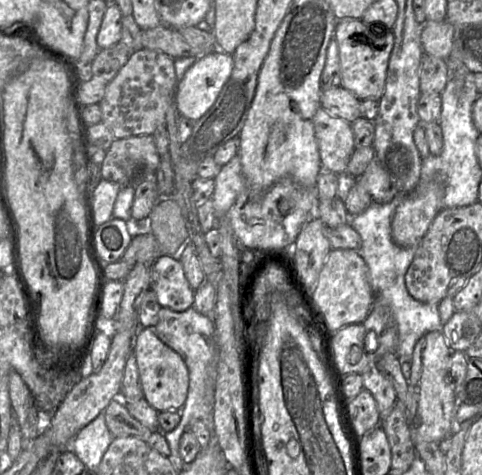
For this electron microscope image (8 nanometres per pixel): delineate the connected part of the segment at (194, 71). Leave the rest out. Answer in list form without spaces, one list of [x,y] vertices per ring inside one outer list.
[[[215,50],[200,57],[178,81],[174,101],[178,112],[198,121],[215,103],[233,70],[233,57]]]

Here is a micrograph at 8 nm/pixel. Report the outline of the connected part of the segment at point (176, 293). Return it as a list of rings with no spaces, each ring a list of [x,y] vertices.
[[[162,255],[153,263],[150,289],[164,308],[183,312],[193,306],[195,290],[186,279],[181,262],[172,256]]]

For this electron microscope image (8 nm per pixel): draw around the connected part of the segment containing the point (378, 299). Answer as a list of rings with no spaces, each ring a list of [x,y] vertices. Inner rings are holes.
[[[396,195],[389,203],[373,202],[362,213],[350,216],[350,223],[362,239],[359,254],[368,271],[368,280],[374,295],[374,304],[386,305],[397,324],[397,356],[401,363],[411,362],[416,342],[430,331],[441,331],[438,304],[421,303],[409,294],[405,285],[405,274],[411,265],[418,247],[402,248],[392,239],[391,224],[397,207],[408,195]]]

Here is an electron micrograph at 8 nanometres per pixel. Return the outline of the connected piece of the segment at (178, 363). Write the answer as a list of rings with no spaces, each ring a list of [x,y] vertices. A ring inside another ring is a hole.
[[[141,328],[133,343],[144,398],[158,412],[181,410],[189,388],[188,368],[182,357],[163,343],[154,328]]]

